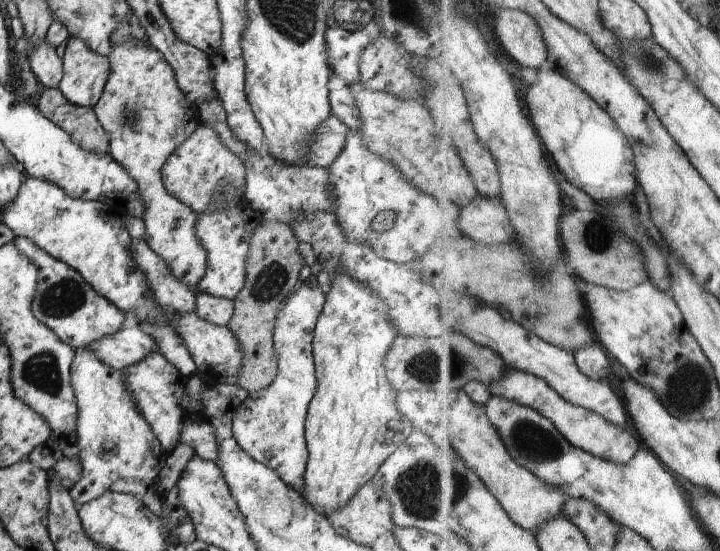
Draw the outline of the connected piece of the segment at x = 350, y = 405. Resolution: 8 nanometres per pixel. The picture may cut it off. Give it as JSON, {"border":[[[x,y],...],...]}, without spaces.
{"border":[[[339,273],[332,278],[323,312],[314,327],[313,361],[317,387],[305,418],[308,458],[300,494],[326,518],[342,510],[356,492],[372,480],[382,463],[408,438],[413,428],[410,422],[402,422],[402,416],[396,412],[396,390],[390,384],[384,366],[386,352],[396,338],[388,314],[386,303],[378,295],[358,280]]]}

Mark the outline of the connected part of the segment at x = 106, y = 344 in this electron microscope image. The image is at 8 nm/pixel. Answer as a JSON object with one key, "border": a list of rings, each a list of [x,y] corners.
{"border":[[[136,322],[86,346],[105,365],[120,370],[147,357],[150,351],[158,350],[155,340]]]}

